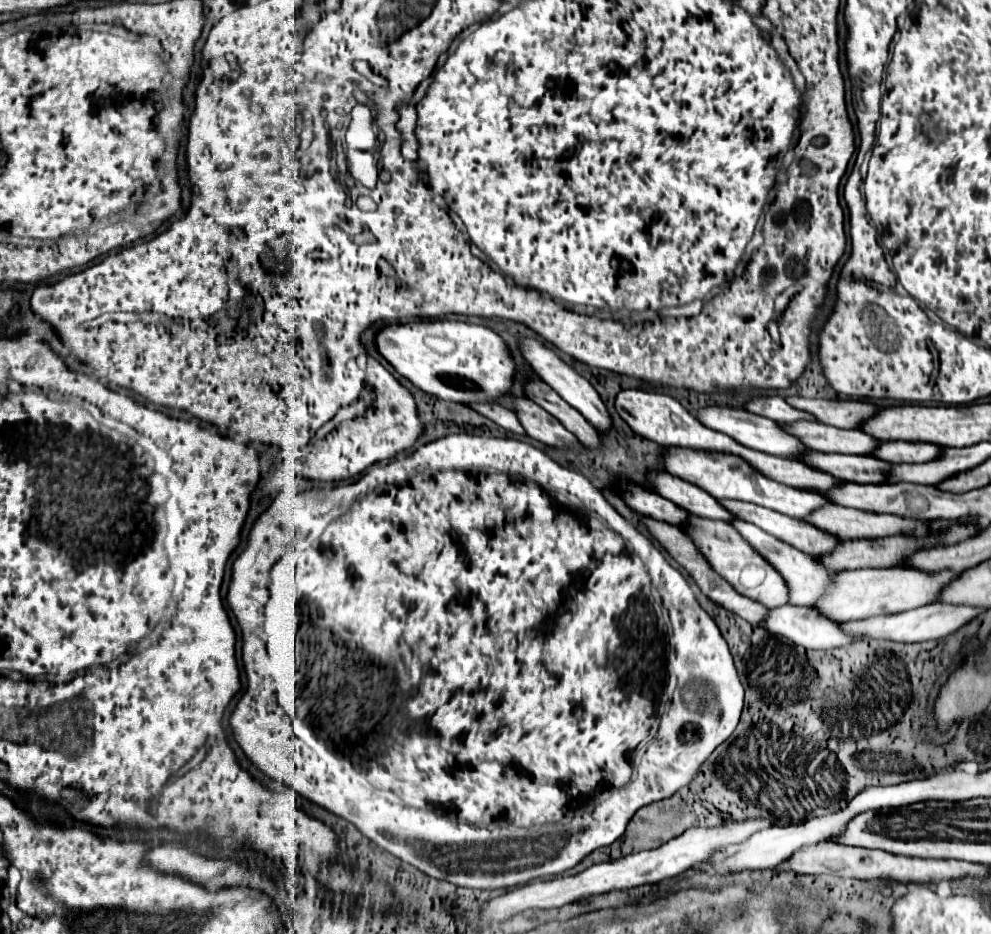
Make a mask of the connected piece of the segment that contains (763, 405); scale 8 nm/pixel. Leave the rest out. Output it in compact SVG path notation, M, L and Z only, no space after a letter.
M756 397L746 401L744 409L774 419L778 423L796 423L796 421L816 421L814 415L806 413L806 411L798 411L794 407L790 407L782 397Z

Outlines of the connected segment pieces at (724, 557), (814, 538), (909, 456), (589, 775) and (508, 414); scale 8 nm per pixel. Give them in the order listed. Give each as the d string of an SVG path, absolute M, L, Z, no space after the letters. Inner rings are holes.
M692 517L684 531L694 539L698 551L702 551L706 559L710 559L708 563L738 593L764 603L768 609L782 607L788 603L788 587L782 575L778 575L778 571L774 571L774 567L770 567L770 563L766 563L766 559L762 559L762 555L758 555L758 551L754 551L754 547L750 547L750 543L746 543L746 539L742 539L742 535L738 535L738 531L730 523Z
M720 501L726 509L732 511L742 521L754 523L770 535L798 547L800 551L810 551L810 555L826 555L838 547L840 539L828 531L814 527L808 521L790 519L782 513L776 513L766 507L758 507L754 503L738 503L738 501Z
M886 441L874 455L878 459L890 461L890 463L928 463L942 455L942 447L934 443L922 443L922 441Z
M470 435L458 437L458 441L454 441L452 445L452 439L446 441L444 437L440 441L434 441L430 447L432 449L430 453L426 451L426 457L422 457L422 447L418 447L414 453L410 453L410 457L394 459L382 469L374 467L366 473L366 477L354 483L306 491L306 539L300 541L298 571L294 569L294 579L298 581L302 601L308 601L308 611L298 611L296 635L300 639L300 649L296 661L296 681L300 699L298 703L304 707L302 719L306 721L306 729L310 731L298 735L298 739L294 739L294 747L290 717L278 705L272 679L266 675L264 669L264 603L268 601L270 569L284 555L284 551L292 547L294 541L294 535L284 535L284 531L290 531L292 527L290 519L294 519L292 515L296 515L292 509L296 507L298 495L288 495L282 491L272 501L272 505L254 521L244 551L232 563L232 581L226 597L242 629L242 661L248 677L248 687L230 713L228 723L244 755L264 775L292 787L298 795L304 795L330 813L354 823L360 833L372 839L378 847L414 865L426 875L474 889L518 887L536 877L560 875L572 869L594 849L606 847L622 837L628 821L638 809L668 799L678 789L686 787L690 779L698 775L700 767L706 763L712 751L734 733L744 705L744 687L738 679L726 639L722 637L714 619L700 607L686 579L668 565L661 550L656 549L646 535L642 535L630 521L618 515L618 511L582 473L558 465L540 449L518 439ZM338 637L344 641L344 655L338 651ZM660 655L664 659L662 663L668 665L667 683L664 683L666 677L662 675L664 669L660 669L658 663ZM671 683L675 684L676 693L670 699L668 712L661 719L658 715L660 723L656 729L660 697L664 687ZM638 747L646 747L646 751L640 759L640 765L634 767L630 763L630 757ZM550 823L562 825L558 827L558 833L566 837L566 841L558 843L558 849L518 849L520 855L508 855L510 849L496 849L496 845L502 841L502 835L506 837L506 831L502 833L504 825L538 829Z
M472 403L470 407L476 409L478 413L482 413L484 417L492 419L496 425L504 427L506 431L512 431L516 435L526 435L524 427L518 423L518 417L512 409L508 409L504 405L498 405L498 403Z

